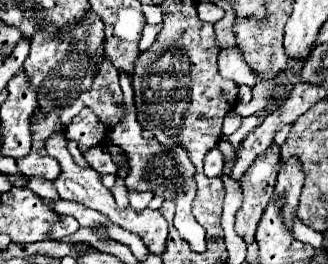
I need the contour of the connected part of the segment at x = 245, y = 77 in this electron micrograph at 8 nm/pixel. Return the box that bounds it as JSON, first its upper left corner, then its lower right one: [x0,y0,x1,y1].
[218,48,256,88]

